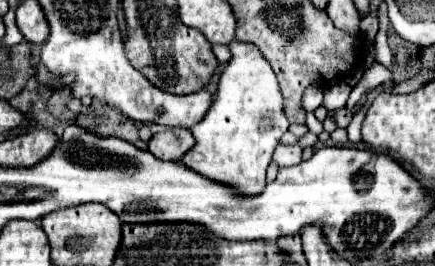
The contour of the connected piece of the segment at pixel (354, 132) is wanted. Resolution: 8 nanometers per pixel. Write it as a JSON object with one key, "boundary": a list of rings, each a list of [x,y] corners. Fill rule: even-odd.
{"boundary":[[[356,112],[352,122],[348,124],[348,138],[350,138],[350,142],[360,142],[362,140],[362,132],[360,130],[362,130],[364,116],[366,116],[366,112]]]}

